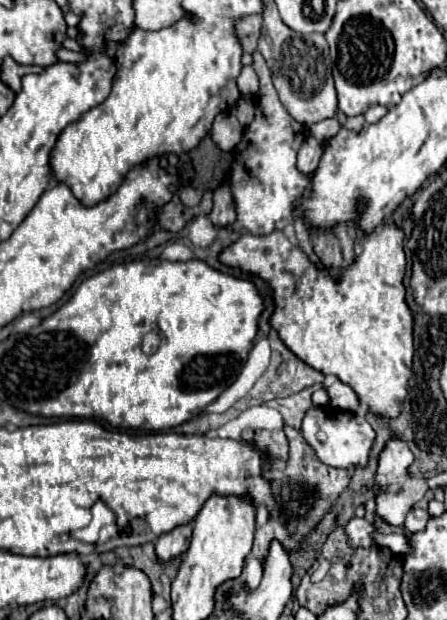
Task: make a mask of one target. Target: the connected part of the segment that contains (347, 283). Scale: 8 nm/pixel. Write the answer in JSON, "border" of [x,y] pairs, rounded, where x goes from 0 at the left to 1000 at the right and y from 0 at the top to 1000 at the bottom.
{"border":[[[855,360],[855,363],[850,363],[841,373],[832,373],[832,376],[805,379],[801,389],[810,392],[810,408],[796,415],[792,427],[783,427],[779,434],[770,434],[770,440],[765,440],[765,447],[761,447],[756,453],[747,453],[747,450],[738,447],[738,437],[734,437],[729,431],[725,431],[725,434],[707,434],[707,431],[689,421],[689,415],[635,382],[631,373],[613,373],[613,376],[604,376],[604,379],[586,379],[586,382],[559,379],[559,376],[541,376],[541,379],[532,382],[532,389],[523,389],[519,395],[510,395],[510,398],[488,411],[488,418],[492,418],[492,424],[501,424],[501,427],[532,431],[532,434],[546,437],[546,440],[577,444],[582,450],[591,450],[591,453],[600,456],[600,463],[604,463],[604,469],[609,469],[609,482],[613,482],[613,505],[604,508],[604,524],[609,524],[609,531],[622,534],[626,547],[640,553],[640,560],[644,560],[653,569],[662,569],[680,585],[689,585],[694,592],[711,595],[716,602],[743,602],[743,605],[752,605],[761,615],[779,618],[779,621],[796,631],[796,637],[805,640],[805,650],[823,656],[823,663],[846,666],[846,669],[890,673],[895,656],[899,656],[899,644],[913,637],[913,611],[917,611],[917,605],[922,605],[922,569],[926,569],[926,556],[922,556],[922,518],[926,518],[926,515],[922,515],[922,505],[917,505],[917,498],[913,498],[913,492],[908,492],[908,482],[904,482],[904,479],[908,479],[908,466],[904,466],[904,456],[899,456],[899,450],[904,450],[904,434],[908,434],[899,385],[904,385],[899,373],[895,373],[886,363],[864,363],[864,360]]]}

